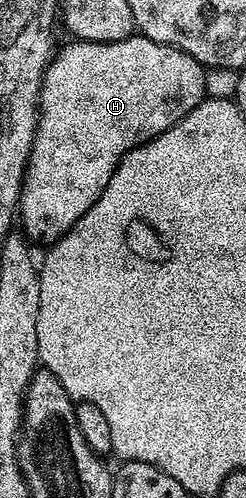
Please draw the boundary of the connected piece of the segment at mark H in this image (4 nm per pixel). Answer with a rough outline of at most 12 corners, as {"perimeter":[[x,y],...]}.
{"perimeter":[[140,34],[60,45],[19,224],[51,246],[207,96]]}

